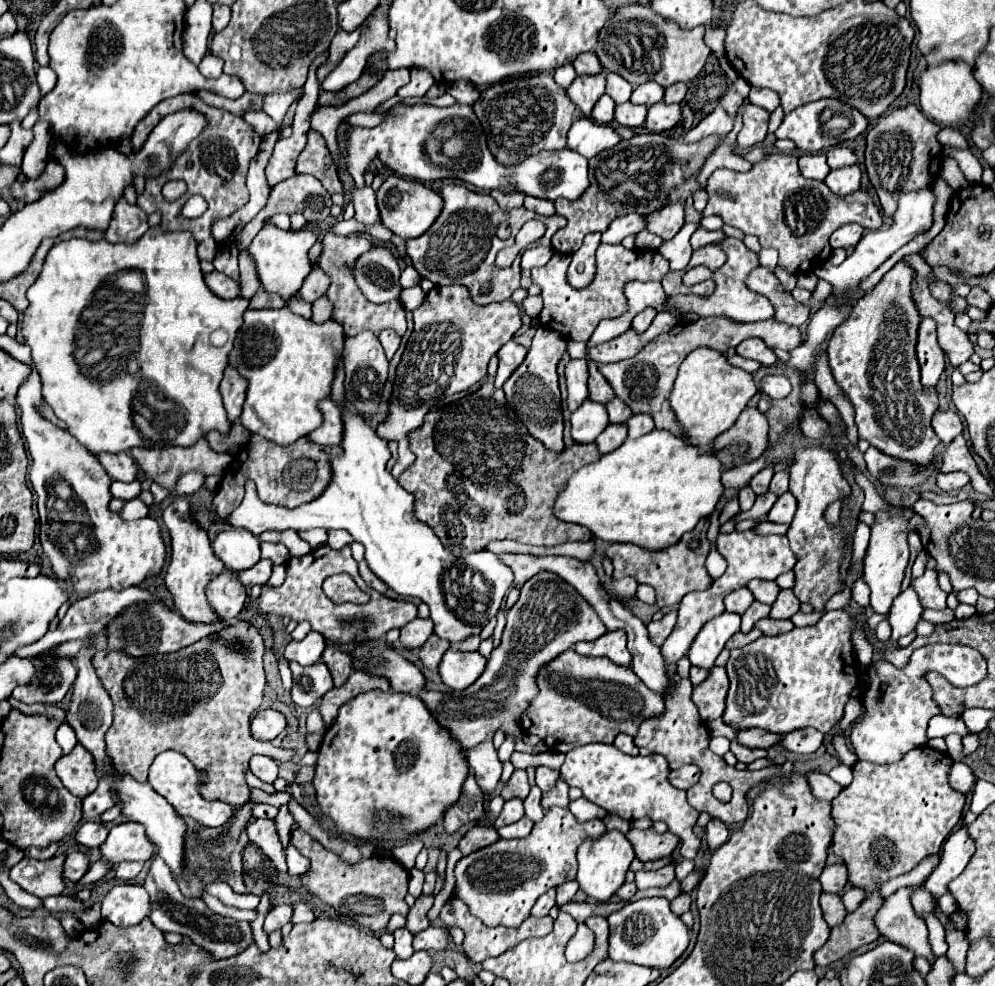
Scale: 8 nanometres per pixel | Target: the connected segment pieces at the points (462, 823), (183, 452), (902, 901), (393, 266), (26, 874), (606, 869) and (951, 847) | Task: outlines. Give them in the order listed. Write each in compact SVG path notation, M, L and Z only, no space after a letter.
M470 769L464 785L462 785L462 793L460 799L450 805L444 813L444 829L448 833L456 833L458 829L470 827L472 823L480 821L484 817L484 793L480 791L476 779L474 779L474 771Z
M200 437L192 447L162 447L162 449L130 449L130 455L138 461L140 469L150 477L150 481L174 489L180 475L188 471L204 471L206 475L222 475L232 463L232 455L216 453L208 447L206 437Z
M910 887L898 889L884 899L882 907L874 915L874 925L882 937L904 945L934 963L936 957L928 943L926 923L916 915L910 903Z
M376 247L370 253L360 255L354 261L352 273L358 289L368 301L386 303L400 297L400 267L396 257L388 249Z
M64 853L48 861L24 857L10 869L10 879L18 883L24 891L40 899L48 895L58 895L64 889L64 881L62 881L64 859L66 859Z
M606 831L598 839L586 839L582 847L578 847L578 883L580 889L596 899L596 901L608 901L618 887L626 879L626 871L630 863L634 861L634 849L630 841L620 831Z
M966 827L956 829L944 843L942 859L938 867L932 871L932 875L928 877L924 887L933 897L941 897L946 891L946 883L950 883L952 877L958 877L964 871L972 855L974 855L974 843L970 841Z

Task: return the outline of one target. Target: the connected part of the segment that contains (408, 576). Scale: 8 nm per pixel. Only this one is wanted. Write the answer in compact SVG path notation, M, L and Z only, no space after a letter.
M350 405L342 407L342 421L344 421L344 433L342 433L342 443L340 443L342 453L330 459L332 479L320 497L296 509L288 509L282 505L270 505L270 503L260 501L256 495L254 483L248 481L246 497L242 505L236 511L232 511L224 519L224 523L246 529L252 535L260 535L268 529L270 531L286 531L286 529L302 531L302 529L314 529L314 527L344 529L354 537L354 541L366 547L366 563L380 581L384 581L398 595L418 597L430 607L430 619L434 621L434 633L440 639L448 641L450 645L460 645L464 639L472 635L480 635L484 625L498 613L498 607L514 581L510 567L500 563L500 559L490 551L478 551L466 557L454 557L452 553L448 553L438 541L438 537L434 537L434 531L430 531L428 525L418 523L418 519L414 517L414 495L402 489L398 481L386 471L386 461L390 459L388 441L378 437L378 433L366 423L366 419Z

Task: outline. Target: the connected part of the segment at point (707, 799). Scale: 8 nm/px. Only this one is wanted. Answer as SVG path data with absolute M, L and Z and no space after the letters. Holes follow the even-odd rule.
M668 665L668 679L670 679L670 687L666 689L666 695L662 695L662 697L664 697L664 703L666 703L666 709L664 709L662 715L644 719L644 721L640 723L638 733L636 733L636 737L634 737L636 747L646 747L650 753L664 755L670 769L682 767L682 765L686 765L686 763L694 763L696 767L700 767L700 781L688 789L688 803L690 803L696 811L706 811L706 813L710 813L714 819L724 821L726 825L742 823L742 821L746 819L746 815L748 815L746 791L752 789L752 787L758 785L758 783L762 783L762 781L768 781L770 777L776 777L776 775L786 777L786 775L790 775L794 763L792 761L786 761L782 764L782 767L766 767L766 769L760 769L760 771L736 771L734 767L728 767L722 757L718 757L716 753L712 753L712 751L708 749L708 741L710 741L708 729L706 729L706 725L702 723L702 719L698 717L696 705L690 701L692 683L690 683L688 679L678 677L678 673L676 673L676 669L674 669L672 665ZM718 781L726 781L726 783L732 787L732 801L730 801L730 803L720 803L720 801L712 795L712 787L714 787Z

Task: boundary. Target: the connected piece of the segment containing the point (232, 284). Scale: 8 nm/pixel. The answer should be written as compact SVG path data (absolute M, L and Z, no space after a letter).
M212 271L208 275L204 275L206 279L206 285L210 287L210 291L222 299L234 299L240 295L240 287L236 281L232 281L230 277L226 277L224 273L218 273L218 271Z

